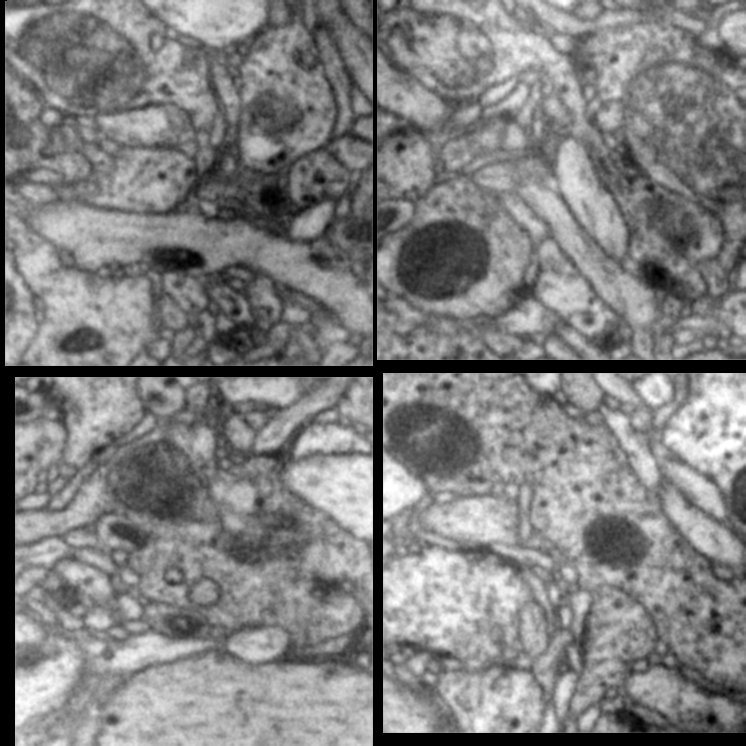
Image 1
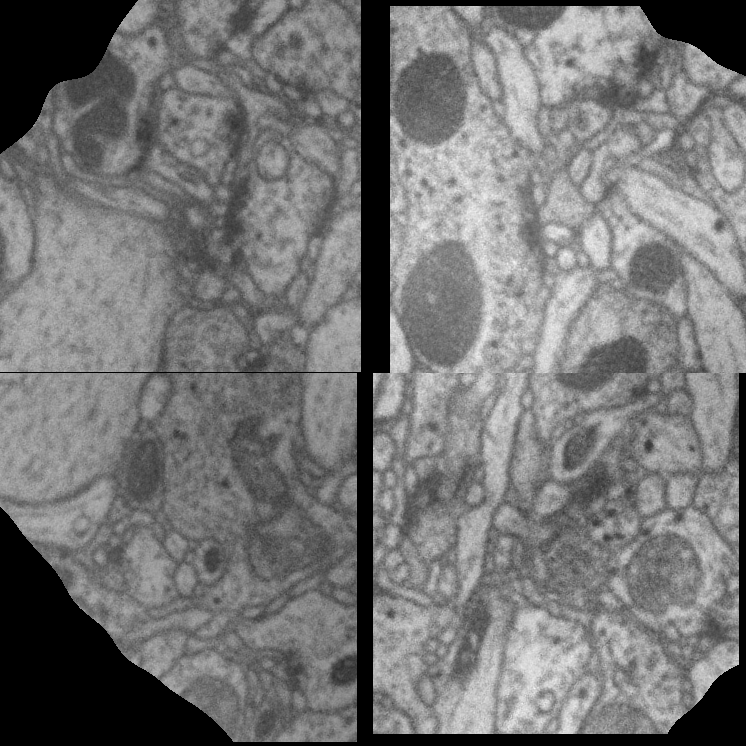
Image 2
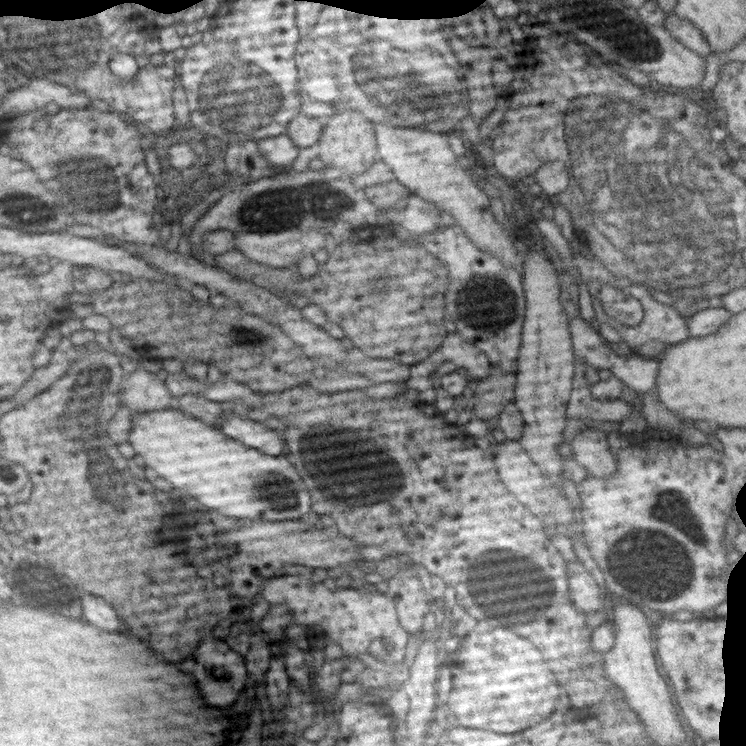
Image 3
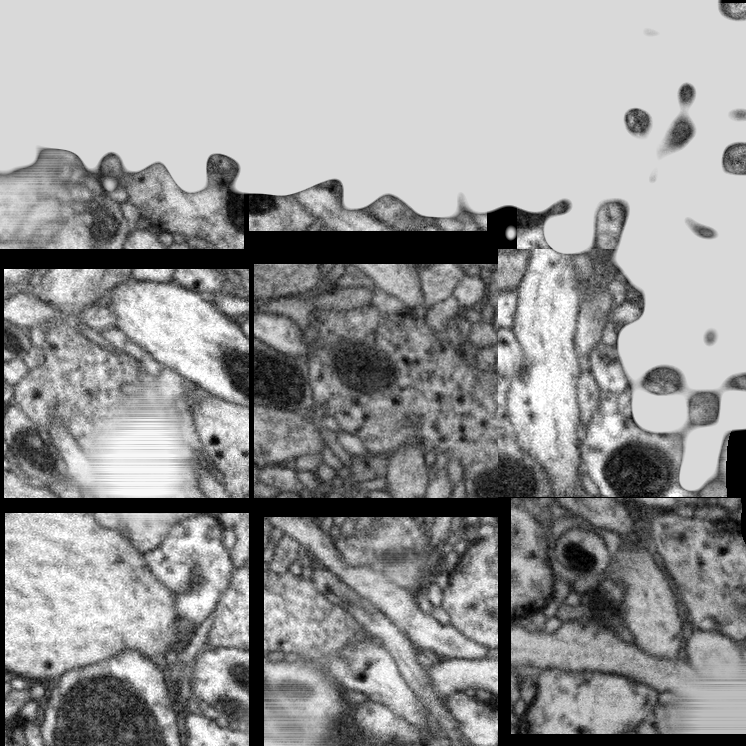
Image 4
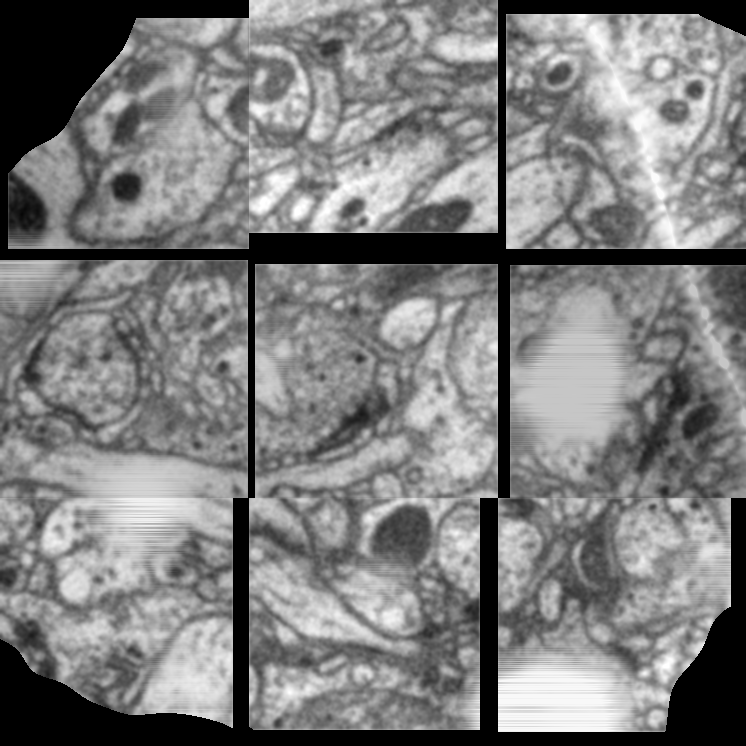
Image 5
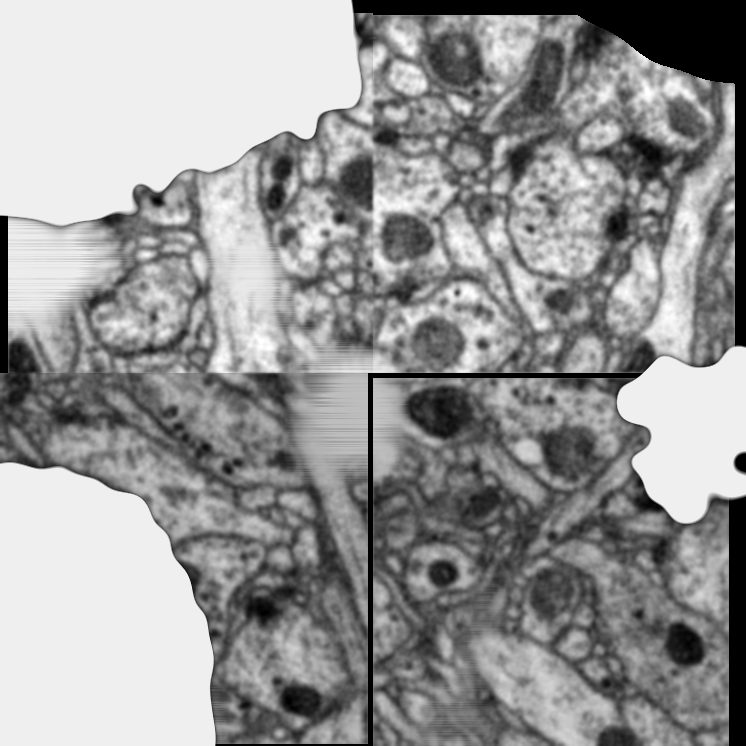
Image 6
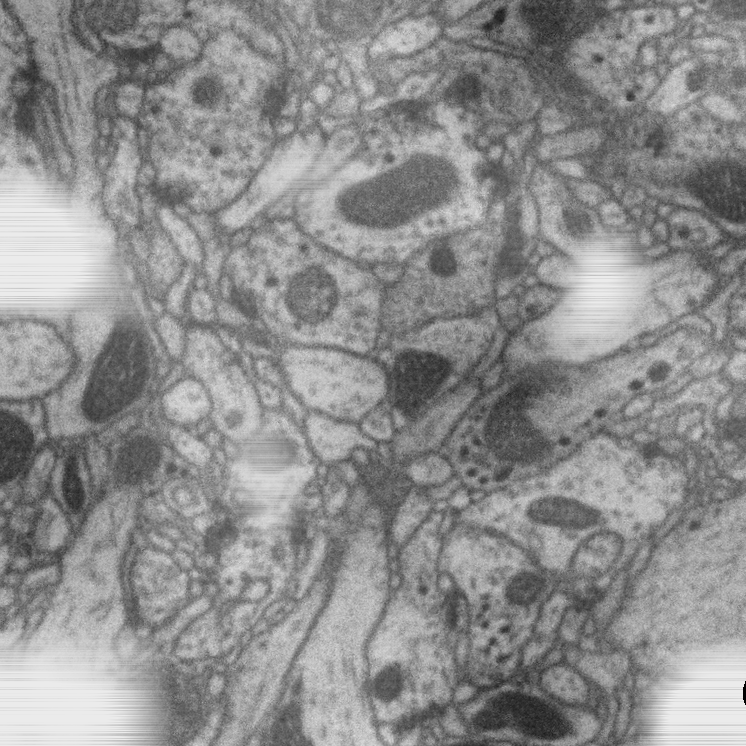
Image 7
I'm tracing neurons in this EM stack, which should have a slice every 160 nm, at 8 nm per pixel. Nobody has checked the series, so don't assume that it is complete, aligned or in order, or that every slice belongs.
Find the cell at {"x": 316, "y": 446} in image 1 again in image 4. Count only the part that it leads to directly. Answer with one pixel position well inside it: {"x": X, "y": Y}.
{"x": 280, "y": 332}

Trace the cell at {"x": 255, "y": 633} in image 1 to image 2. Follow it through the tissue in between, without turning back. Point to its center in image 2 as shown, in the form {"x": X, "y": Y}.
{"x": 155, "y": 393}

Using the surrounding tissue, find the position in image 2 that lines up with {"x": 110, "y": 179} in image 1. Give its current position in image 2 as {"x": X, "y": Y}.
{"x": 524, "y": 693}

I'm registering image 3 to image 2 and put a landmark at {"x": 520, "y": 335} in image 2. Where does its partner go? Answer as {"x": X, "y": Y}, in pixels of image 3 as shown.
{"x": 358, "y": 381}

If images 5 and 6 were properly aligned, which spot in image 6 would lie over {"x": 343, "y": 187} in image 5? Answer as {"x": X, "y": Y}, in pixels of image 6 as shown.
{"x": 271, "y": 479}

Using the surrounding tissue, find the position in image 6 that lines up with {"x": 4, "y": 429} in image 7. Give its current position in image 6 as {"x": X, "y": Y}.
{"x": 360, "y": 161}

